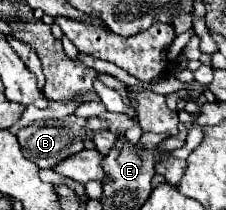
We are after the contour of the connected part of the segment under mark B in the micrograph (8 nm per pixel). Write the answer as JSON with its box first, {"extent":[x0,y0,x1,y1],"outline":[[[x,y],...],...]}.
{"extent":[18,114,86,168],"outline":[[[74,114],[54,120],[54,122],[32,122],[30,126],[18,130],[18,142],[22,154],[38,164],[40,168],[52,168],[60,160],[80,152],[86,138],[84,120]]]}

